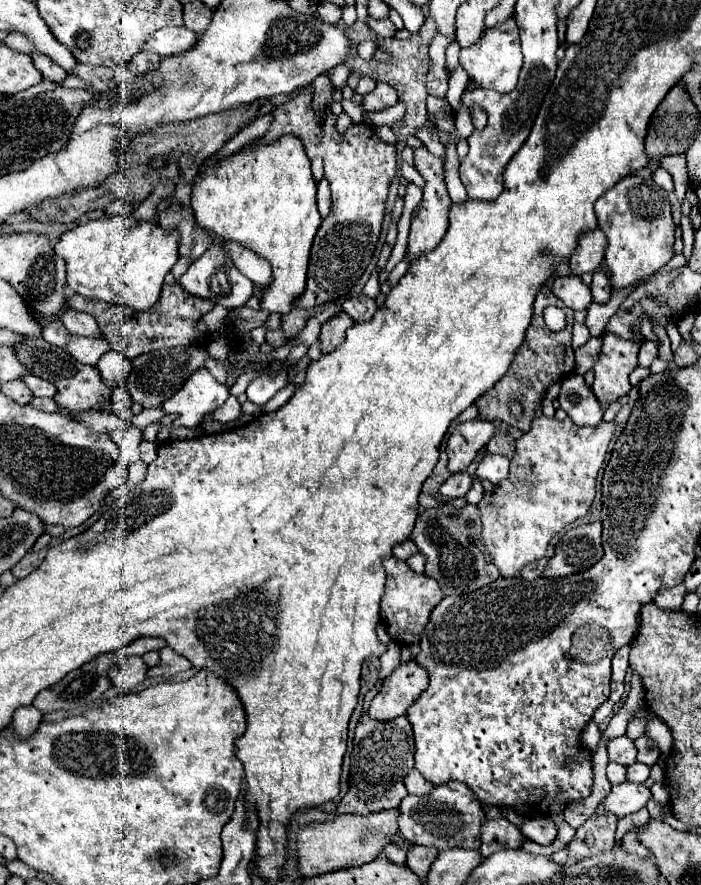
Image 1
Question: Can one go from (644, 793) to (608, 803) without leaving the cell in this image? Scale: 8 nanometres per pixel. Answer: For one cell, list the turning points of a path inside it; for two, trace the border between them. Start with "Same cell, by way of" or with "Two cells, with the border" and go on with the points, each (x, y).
Same cell, by way of (640, 797), (609, 802)

